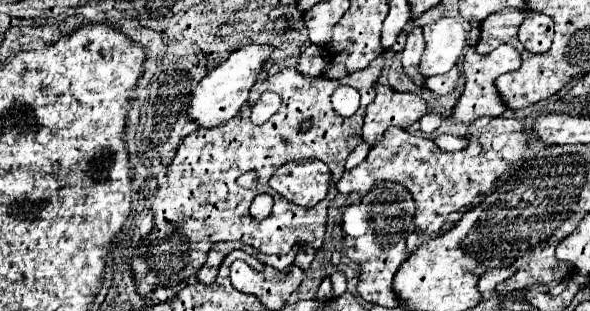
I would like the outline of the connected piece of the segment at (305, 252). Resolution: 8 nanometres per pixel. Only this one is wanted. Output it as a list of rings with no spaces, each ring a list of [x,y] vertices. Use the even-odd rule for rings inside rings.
[[[308,245],[300,247],[300,251],[298,251],[296,259],[294,259],[294,265],[306,271],[306,269],[310,267],[310,263],[312,263],[312,261],[314,261],[314,253],[312,253],[312,247],[308,247]]]

